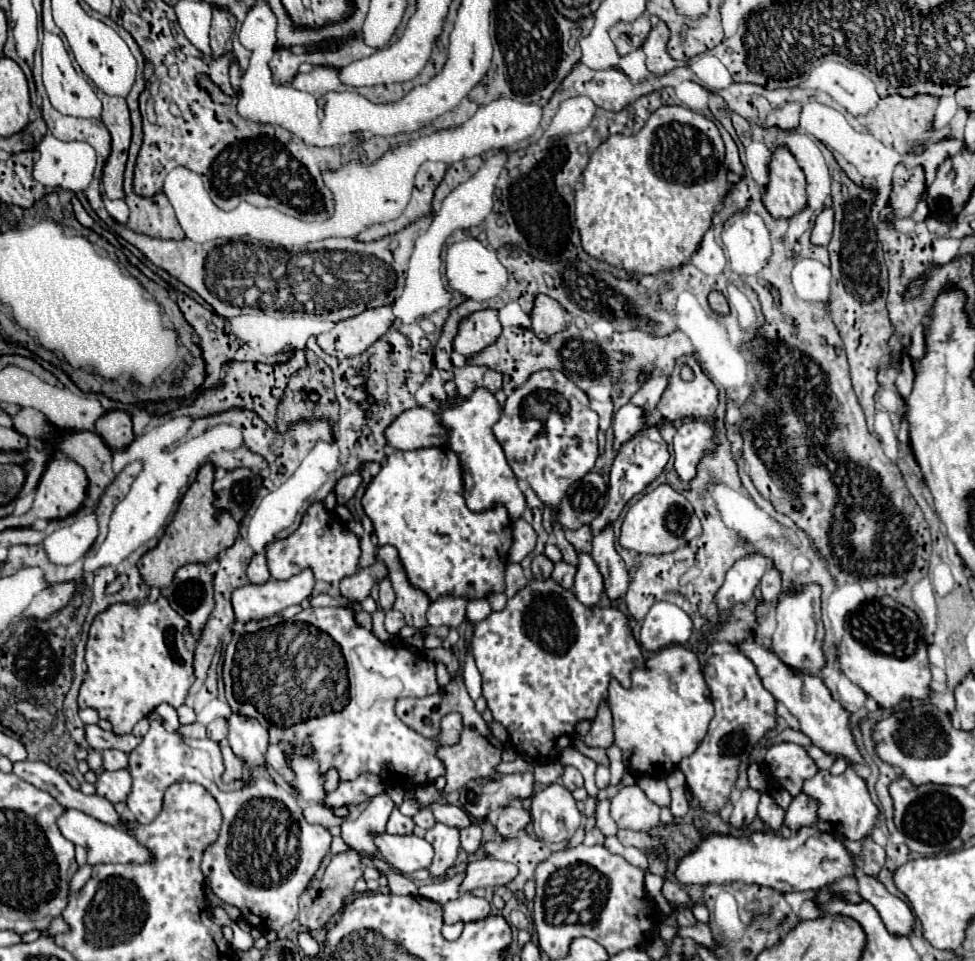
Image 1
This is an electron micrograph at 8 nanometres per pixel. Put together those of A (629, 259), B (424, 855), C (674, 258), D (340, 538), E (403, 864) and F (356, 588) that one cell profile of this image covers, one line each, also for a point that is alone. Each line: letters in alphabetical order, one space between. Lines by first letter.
A C
B E
D
F

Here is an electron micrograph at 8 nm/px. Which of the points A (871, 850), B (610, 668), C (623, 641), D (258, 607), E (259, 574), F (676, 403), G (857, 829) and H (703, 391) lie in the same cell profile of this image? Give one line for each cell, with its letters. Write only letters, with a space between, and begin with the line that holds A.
A
B C
D
E
F H
G

